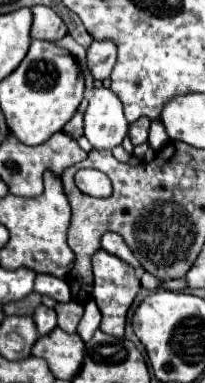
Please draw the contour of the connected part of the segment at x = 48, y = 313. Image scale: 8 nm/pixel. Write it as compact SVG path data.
M45 305L37 307L33 319L35 319L35 325L37 325L39 335L47 335L47 333L51 333L57 327L57 315L55 315L55 311L53 309L47 309Z

